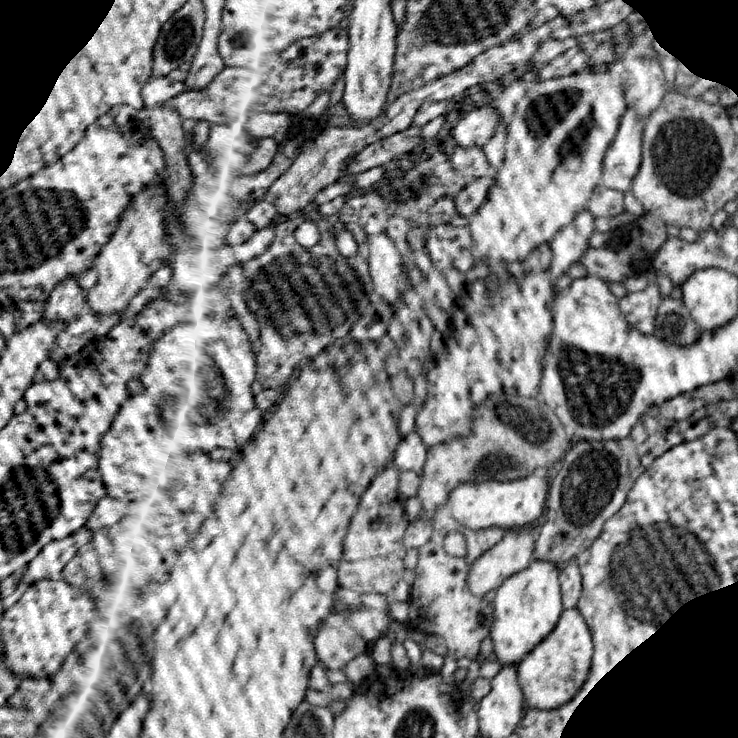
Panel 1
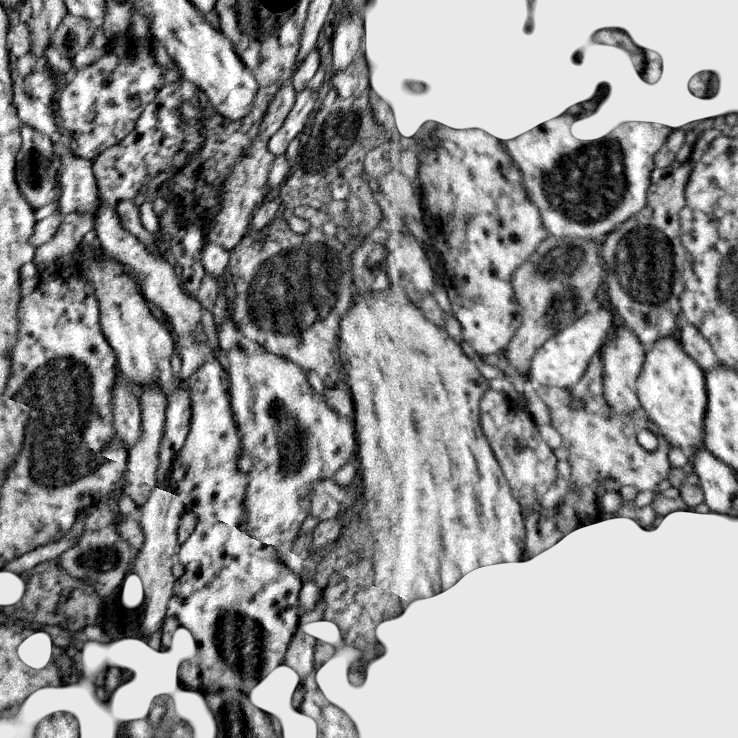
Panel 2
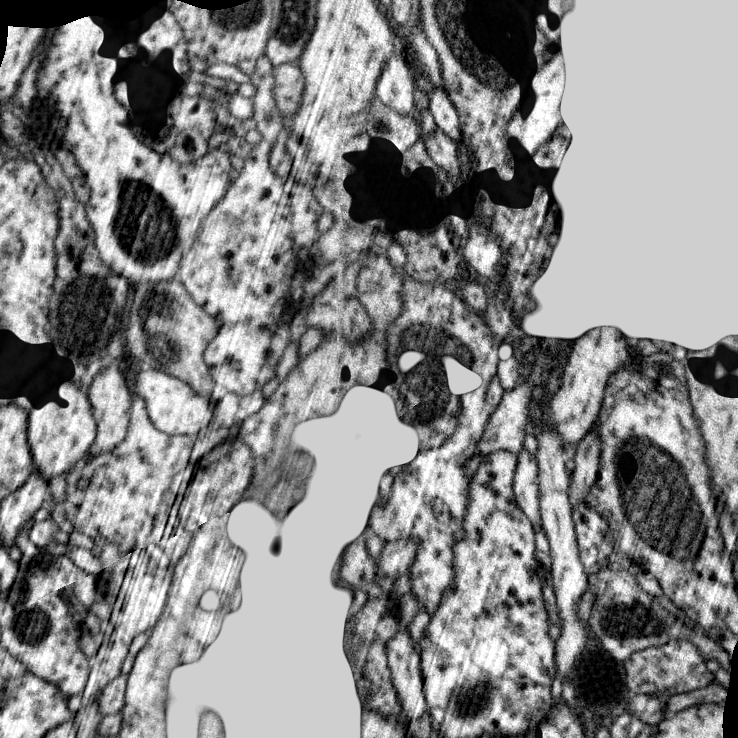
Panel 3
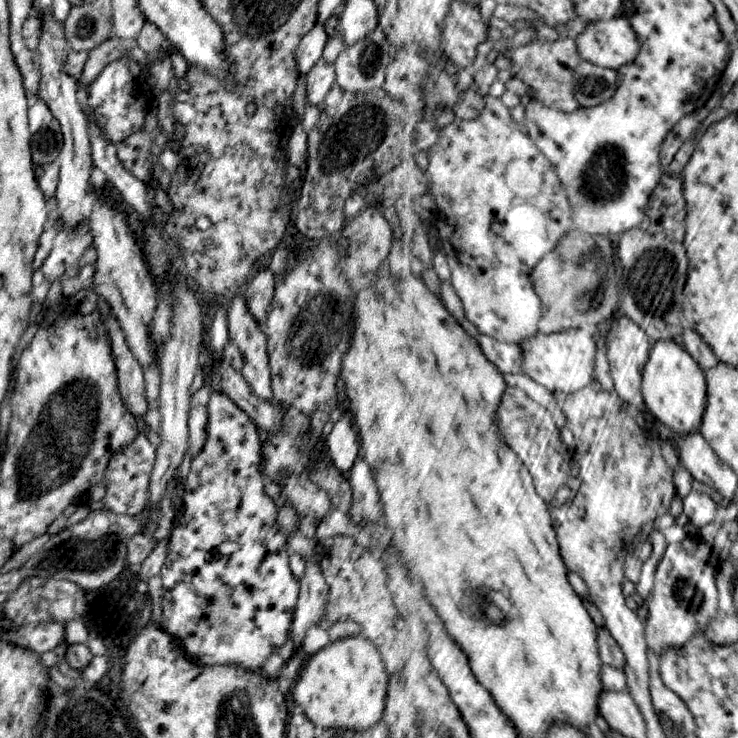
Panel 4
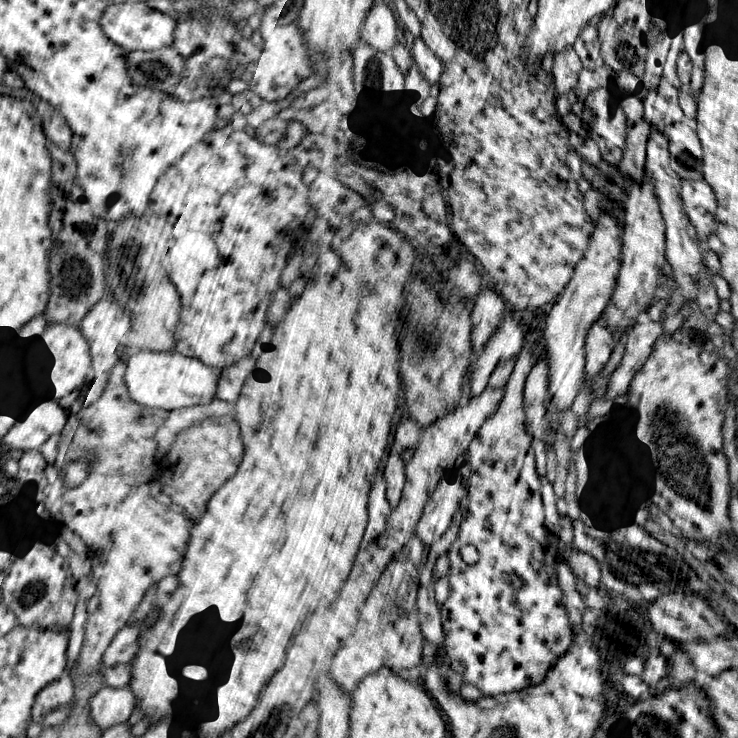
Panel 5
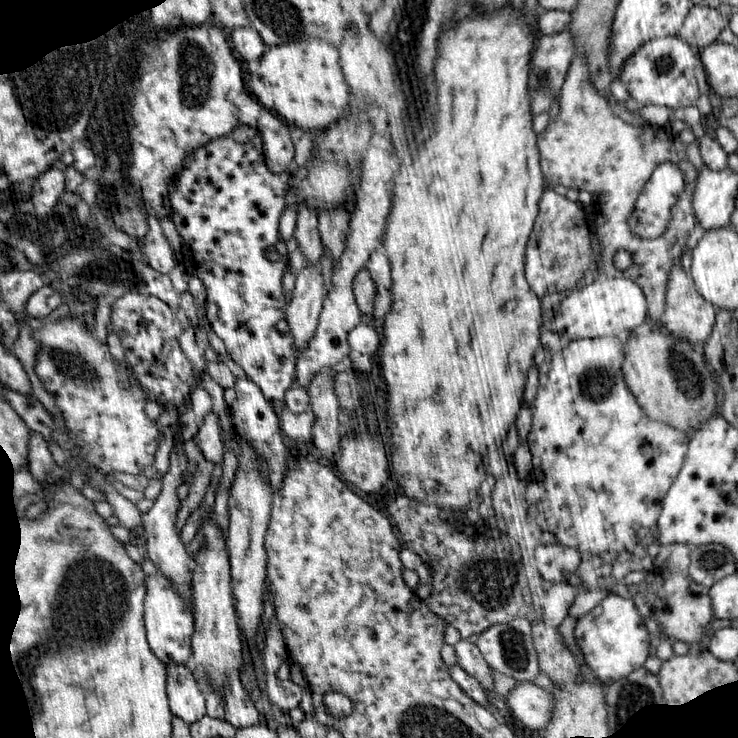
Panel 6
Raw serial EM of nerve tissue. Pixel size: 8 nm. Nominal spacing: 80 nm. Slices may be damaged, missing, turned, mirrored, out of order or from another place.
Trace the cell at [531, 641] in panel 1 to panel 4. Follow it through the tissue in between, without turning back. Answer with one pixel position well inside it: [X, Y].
[675, 392]

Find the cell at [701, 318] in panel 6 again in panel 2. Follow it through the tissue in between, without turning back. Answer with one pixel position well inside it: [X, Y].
[624, 361]

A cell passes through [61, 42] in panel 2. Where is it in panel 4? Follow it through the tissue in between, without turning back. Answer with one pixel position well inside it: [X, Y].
[87, 26]

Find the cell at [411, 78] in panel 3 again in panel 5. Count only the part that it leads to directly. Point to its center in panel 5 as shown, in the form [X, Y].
[379, 28]

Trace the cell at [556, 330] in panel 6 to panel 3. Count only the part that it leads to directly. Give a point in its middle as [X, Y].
[173, 408]

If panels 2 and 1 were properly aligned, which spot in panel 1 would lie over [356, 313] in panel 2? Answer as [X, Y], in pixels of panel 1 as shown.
[340, 345]

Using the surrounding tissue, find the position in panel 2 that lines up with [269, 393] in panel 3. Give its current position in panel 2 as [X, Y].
[467, 346]

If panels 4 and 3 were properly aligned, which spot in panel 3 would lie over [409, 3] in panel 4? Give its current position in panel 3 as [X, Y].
[343, 61]

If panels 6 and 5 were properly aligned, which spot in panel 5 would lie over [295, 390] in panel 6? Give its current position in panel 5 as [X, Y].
[491, 396]

